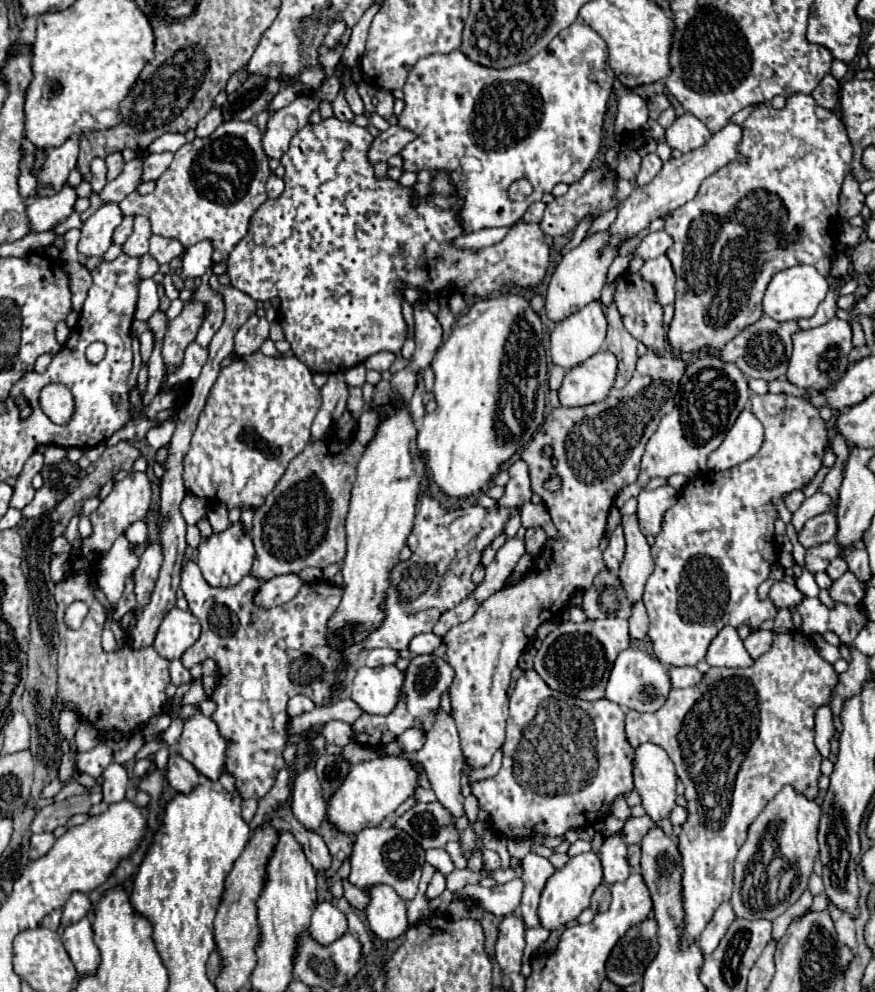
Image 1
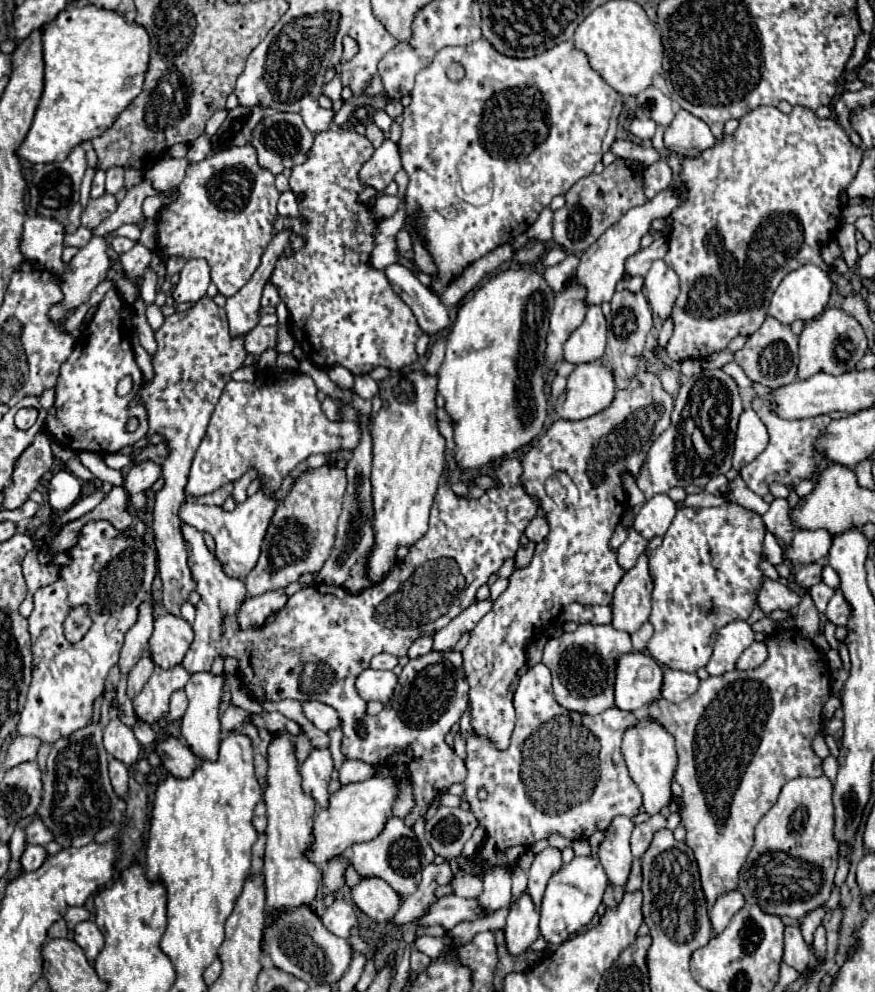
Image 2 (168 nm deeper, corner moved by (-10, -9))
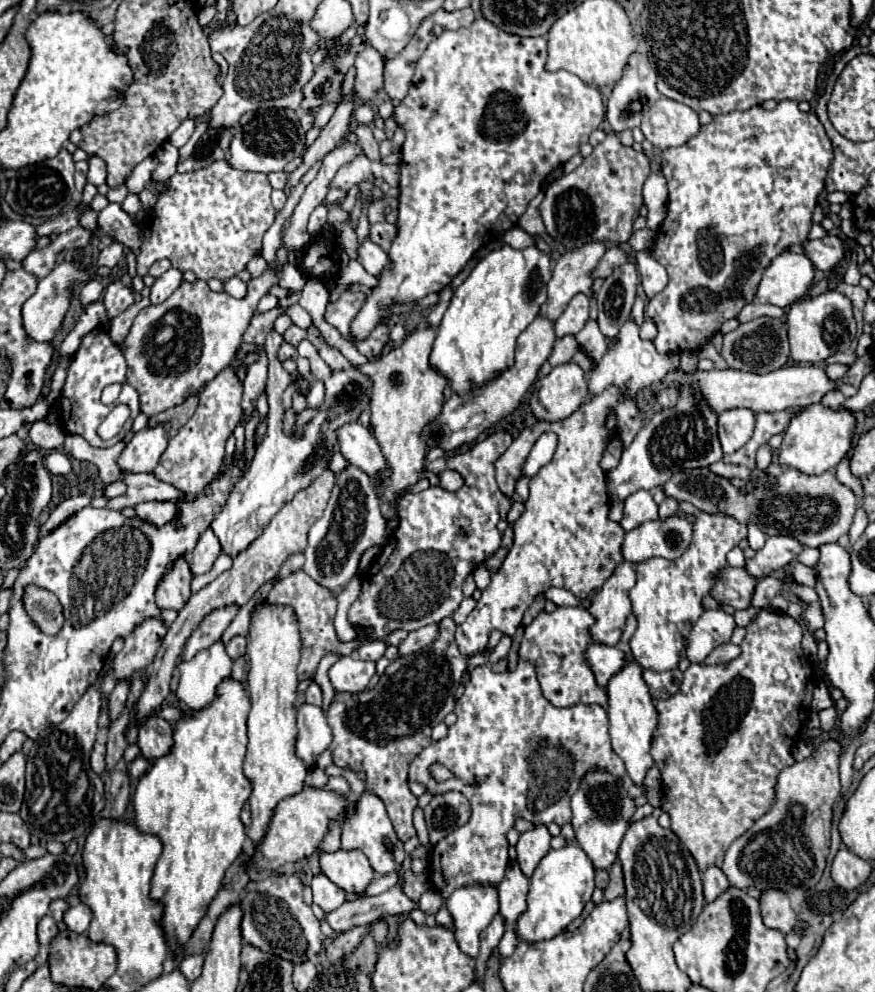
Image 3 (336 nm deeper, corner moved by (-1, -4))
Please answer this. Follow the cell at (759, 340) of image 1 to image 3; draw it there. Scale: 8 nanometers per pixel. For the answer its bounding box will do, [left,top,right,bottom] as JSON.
[720,317,788,373]

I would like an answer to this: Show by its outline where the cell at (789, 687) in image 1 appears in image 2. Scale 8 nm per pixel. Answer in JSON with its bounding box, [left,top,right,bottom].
[649,628,831,906]

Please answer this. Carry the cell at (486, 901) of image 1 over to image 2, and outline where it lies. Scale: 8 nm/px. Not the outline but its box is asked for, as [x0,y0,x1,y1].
[417,896,493,930]

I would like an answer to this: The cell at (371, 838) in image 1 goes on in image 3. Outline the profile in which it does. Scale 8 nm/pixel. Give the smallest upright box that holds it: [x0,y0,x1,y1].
[342,791,406,875]

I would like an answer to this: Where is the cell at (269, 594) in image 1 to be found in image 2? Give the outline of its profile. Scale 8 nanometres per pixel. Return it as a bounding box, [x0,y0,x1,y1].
[239,588,289,628]

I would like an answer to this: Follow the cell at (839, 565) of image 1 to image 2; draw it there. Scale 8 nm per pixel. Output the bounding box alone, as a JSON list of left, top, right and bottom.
[821,564,841,588]

